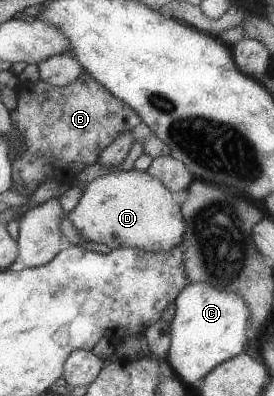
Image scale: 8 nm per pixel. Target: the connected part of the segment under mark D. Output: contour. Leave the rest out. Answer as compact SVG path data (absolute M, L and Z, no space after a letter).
M134 168L110 171L109 174L98 176L86 183L78 203L66 216L85 240L104 244L111 250L130 247L145 252L165 252L180 243L185 228L181 206L172 200L171 191L168 191L160 181L150 177L147 171L136 171Z

